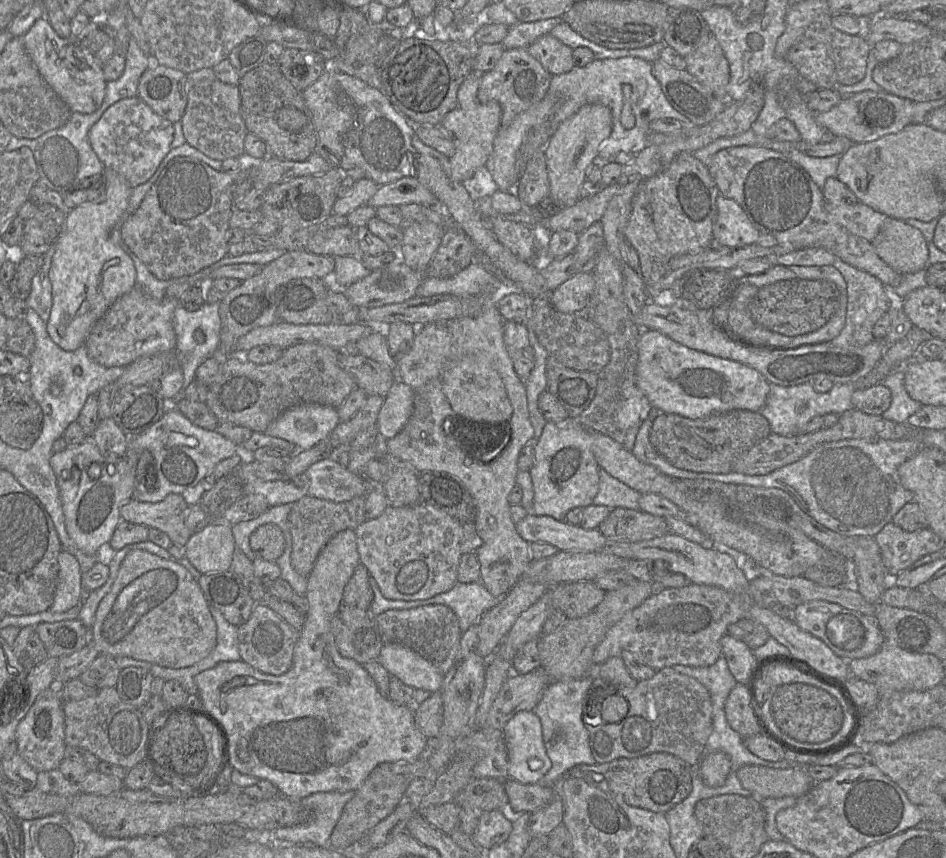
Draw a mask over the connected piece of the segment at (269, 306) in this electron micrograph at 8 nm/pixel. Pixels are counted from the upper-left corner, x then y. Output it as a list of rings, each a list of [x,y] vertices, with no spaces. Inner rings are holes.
[[[307,250],[288,251],[288,252],[284,253],[284,255],[275,259],[274,261],[264,265],[258,274],[242,281],[238,287],[225,293],[223,296],[223,299],[220,301],[220,305],[219,305],[219,316],[220,316],[220,320],[221,320],[221,330],[220,330],[220,335],[219,335],[219,349],[217,351],[216,356],[221,357],[221,359],[227,359],[227,358],[231,357],[232,355],[244,355],[244,354],[233,354],[234,350],[235,350],[235,345],[237,344],[237,341],[239,340],[239,338],[241,338],[242,336],[244,336],[245,334],[247,334],[248,332],[250,332],[251,330],[253,330],[255,328],[270,326],[278,321],[277,320],[277,311],[276,311],[276,306],[275,306],[275,292],[278,287],[280,287],[282,284],[285,284],[289,281],[292,281],[295,279],[300,279],[300,278],[312,278],[312,279],[323,280],[333,272],[334,267],[335,267],[335,262],[334,262],[333,257],[331,257],[331,256],[316,255],[316,254],[312,254],[312,253],[308,252]]]

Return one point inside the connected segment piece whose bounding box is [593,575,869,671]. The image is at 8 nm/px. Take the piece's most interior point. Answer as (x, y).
(678, 626)

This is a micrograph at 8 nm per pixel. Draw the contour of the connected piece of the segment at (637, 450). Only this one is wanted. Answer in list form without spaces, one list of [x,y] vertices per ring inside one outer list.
[[[647,417],[641,424],[631,452],[639,461],[654,466],[667,476],[672,476],[676,479],[689,479],[689,471],[669,464],[652,446],[649,437],[652,422],[653,420],[649,420]]]

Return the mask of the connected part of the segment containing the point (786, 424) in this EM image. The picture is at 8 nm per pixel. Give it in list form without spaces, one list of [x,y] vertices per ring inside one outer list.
[[[769,383],[769,392],[761,414],[767,419],[771,433],[781,436],[793,436],[801,433],[804,426],[816,416],[842,413],[853,409],[852,395],[855,391],[853,383],[835,383],[826,393],[817,392],[812,383],[804,383],[791,387],[783,387]]]

